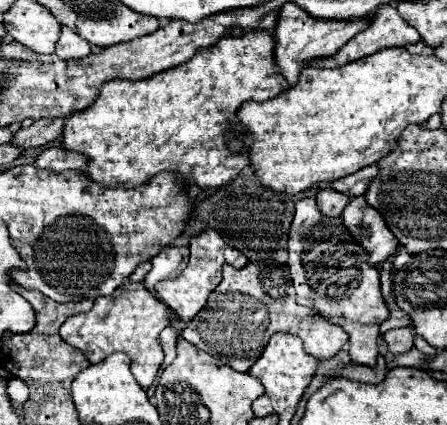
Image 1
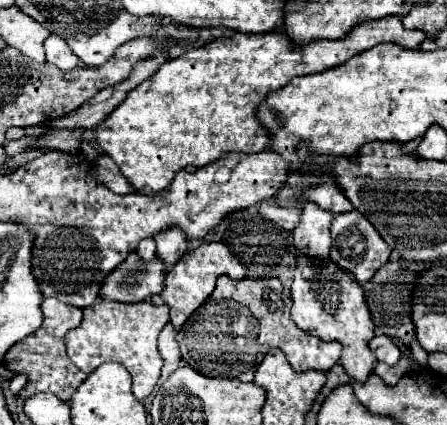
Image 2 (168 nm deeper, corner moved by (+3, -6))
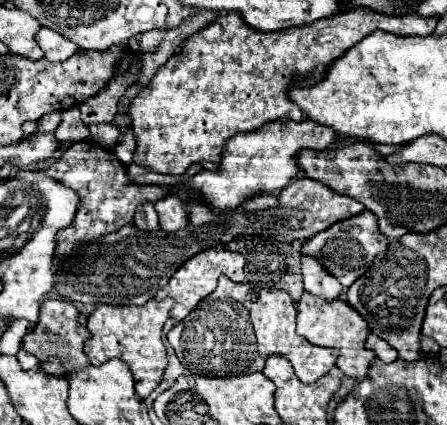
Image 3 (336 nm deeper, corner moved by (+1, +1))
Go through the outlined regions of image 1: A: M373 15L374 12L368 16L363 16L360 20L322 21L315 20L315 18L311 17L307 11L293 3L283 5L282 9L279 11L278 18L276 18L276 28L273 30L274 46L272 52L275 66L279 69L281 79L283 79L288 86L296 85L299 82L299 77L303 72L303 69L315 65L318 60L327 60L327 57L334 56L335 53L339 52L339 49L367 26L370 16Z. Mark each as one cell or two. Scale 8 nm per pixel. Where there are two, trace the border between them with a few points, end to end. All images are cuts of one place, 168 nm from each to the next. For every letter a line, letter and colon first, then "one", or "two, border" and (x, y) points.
A: one

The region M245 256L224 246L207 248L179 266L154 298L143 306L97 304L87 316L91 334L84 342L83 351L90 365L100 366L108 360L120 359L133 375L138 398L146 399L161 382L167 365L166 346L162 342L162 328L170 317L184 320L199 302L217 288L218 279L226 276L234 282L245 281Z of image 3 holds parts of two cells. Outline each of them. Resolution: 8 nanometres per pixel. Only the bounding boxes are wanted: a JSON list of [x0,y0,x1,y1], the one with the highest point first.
[[154,246,245,322],[83,297,175,399]]

